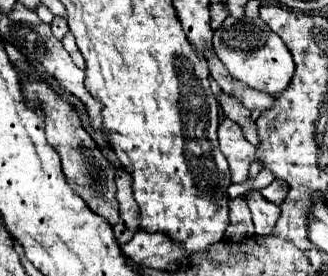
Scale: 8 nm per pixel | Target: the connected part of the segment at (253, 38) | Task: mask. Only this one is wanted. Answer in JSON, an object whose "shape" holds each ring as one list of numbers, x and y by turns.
{"shape":[[227,17,221,23,221,27,215,31,213,47,215,47,217,57,223,61,223,65,227,67,227,71,233,77,257,91,263,91,269,95,279,95,287,89,287,85,293,77,295,63,291,59,287,45,261,19]]}

